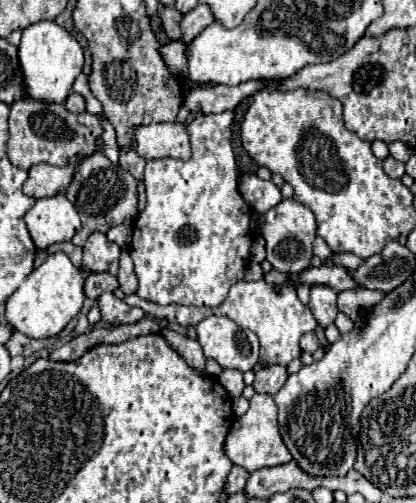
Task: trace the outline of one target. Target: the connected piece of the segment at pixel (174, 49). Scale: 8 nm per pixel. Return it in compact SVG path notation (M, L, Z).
M169 42L169 44L163 44L159 48L167 68L173 72L173 74L179 74L179 76L185 76L187 74L187 64L185 64L185 44L183 42Z

